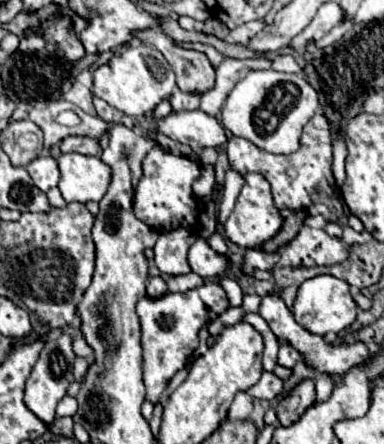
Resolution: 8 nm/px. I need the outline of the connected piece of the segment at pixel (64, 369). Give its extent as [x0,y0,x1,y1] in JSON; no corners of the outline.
[24,332,74,424]

